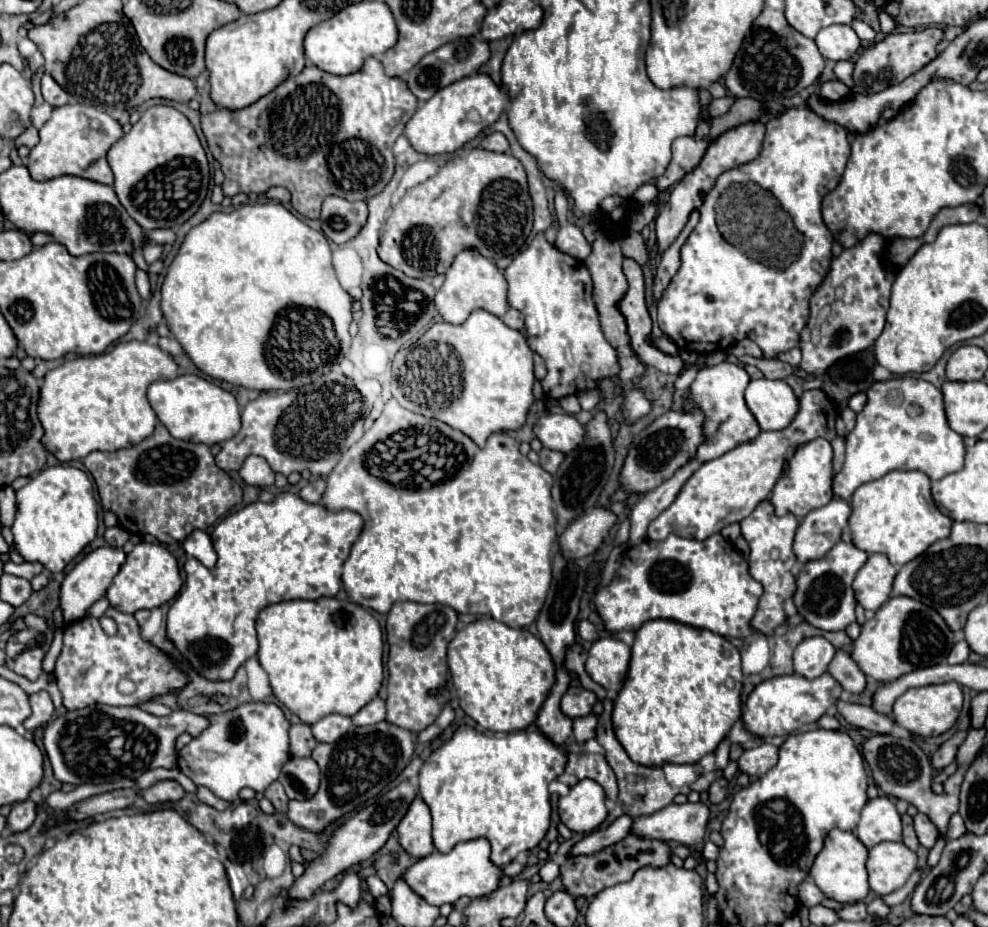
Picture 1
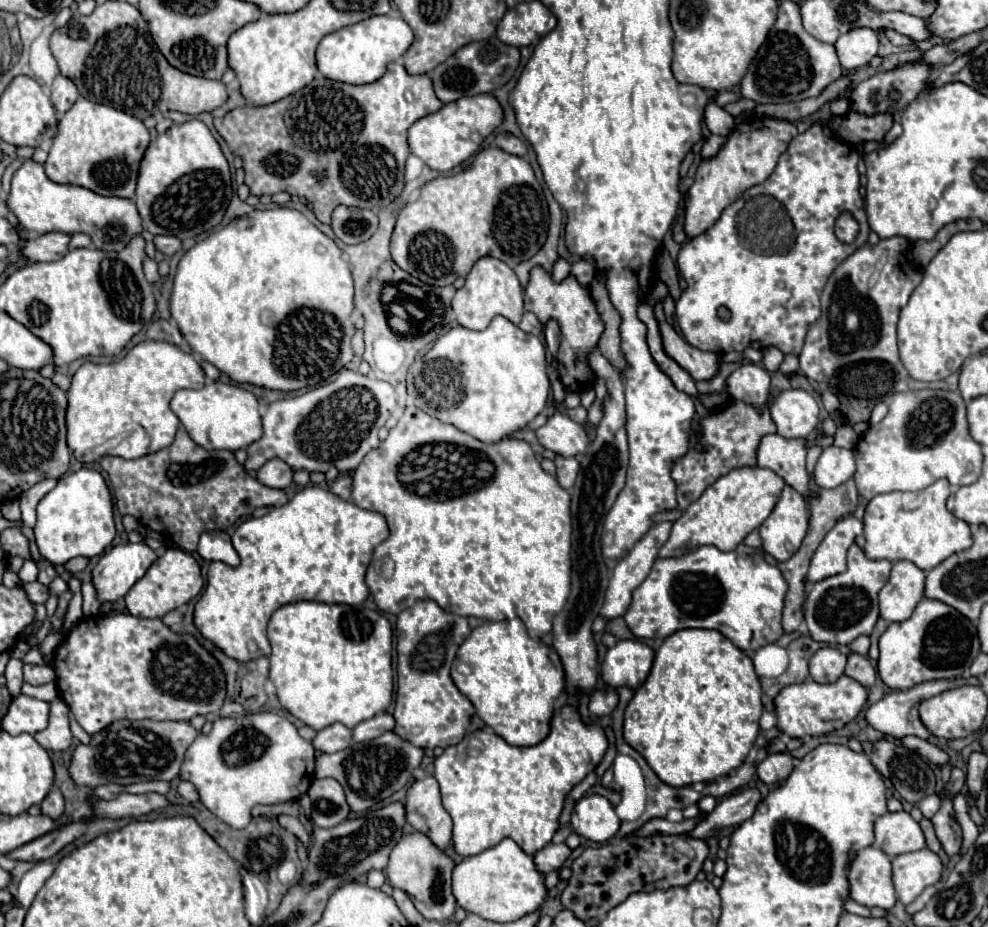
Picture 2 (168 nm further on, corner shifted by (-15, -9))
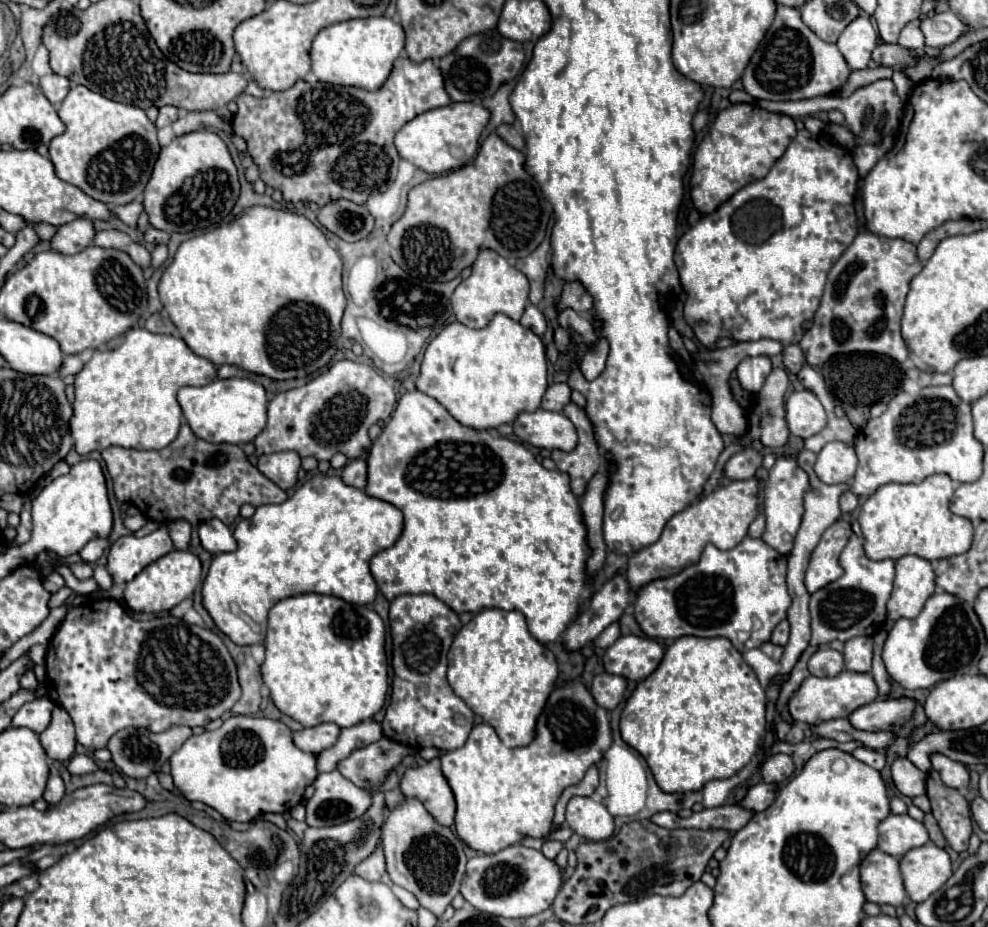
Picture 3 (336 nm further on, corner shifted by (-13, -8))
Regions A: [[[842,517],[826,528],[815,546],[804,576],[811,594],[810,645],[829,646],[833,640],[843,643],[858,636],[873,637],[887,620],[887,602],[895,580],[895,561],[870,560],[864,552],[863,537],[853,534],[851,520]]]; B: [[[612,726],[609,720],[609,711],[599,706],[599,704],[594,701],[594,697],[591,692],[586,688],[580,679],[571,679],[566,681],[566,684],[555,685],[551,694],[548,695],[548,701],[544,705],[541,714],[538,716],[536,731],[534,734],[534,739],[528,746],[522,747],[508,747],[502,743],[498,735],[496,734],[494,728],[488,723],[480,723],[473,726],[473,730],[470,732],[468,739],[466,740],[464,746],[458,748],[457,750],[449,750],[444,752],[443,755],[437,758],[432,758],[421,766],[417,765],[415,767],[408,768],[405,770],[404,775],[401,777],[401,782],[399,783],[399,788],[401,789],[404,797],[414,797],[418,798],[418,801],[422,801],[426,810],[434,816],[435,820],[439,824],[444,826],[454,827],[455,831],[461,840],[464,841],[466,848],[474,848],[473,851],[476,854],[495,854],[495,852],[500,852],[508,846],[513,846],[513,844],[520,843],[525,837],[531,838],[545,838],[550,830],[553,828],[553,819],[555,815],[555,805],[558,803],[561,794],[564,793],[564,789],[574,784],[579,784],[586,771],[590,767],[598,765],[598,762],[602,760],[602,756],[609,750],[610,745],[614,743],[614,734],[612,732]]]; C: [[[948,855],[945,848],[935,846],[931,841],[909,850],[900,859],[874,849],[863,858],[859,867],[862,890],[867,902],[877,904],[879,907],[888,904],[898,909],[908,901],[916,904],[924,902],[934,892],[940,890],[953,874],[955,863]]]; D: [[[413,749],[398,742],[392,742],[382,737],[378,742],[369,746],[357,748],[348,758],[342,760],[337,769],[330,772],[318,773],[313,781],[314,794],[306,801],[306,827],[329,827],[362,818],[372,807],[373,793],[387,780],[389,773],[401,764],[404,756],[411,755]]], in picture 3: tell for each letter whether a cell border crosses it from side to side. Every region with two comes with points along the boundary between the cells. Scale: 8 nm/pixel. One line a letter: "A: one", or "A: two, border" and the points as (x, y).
A: two, border (852, 532), (839, 553), (841, 574), (811, 595)
B: two, border (441, 756), (440, 769), (453, 794), (456, 807), (454, 826)
C: two, border (899, 859), (899, 869), (908, 900)
D: two, border (337, 768), (343, 776), (372, 793)

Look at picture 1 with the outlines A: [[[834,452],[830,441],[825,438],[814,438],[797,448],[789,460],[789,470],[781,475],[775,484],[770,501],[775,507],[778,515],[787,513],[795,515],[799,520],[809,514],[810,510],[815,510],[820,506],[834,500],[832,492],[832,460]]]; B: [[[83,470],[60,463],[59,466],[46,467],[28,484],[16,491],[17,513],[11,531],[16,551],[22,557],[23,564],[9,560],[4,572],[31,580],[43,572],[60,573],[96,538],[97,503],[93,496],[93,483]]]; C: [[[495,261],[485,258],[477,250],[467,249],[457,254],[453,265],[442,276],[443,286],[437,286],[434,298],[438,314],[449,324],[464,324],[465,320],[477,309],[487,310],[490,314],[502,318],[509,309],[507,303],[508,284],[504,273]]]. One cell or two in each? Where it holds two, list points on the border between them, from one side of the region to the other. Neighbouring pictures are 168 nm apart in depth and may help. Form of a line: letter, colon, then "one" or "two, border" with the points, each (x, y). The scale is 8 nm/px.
A: one
B: two, border (21, 560), (38, 561), (46, 570)
C: one

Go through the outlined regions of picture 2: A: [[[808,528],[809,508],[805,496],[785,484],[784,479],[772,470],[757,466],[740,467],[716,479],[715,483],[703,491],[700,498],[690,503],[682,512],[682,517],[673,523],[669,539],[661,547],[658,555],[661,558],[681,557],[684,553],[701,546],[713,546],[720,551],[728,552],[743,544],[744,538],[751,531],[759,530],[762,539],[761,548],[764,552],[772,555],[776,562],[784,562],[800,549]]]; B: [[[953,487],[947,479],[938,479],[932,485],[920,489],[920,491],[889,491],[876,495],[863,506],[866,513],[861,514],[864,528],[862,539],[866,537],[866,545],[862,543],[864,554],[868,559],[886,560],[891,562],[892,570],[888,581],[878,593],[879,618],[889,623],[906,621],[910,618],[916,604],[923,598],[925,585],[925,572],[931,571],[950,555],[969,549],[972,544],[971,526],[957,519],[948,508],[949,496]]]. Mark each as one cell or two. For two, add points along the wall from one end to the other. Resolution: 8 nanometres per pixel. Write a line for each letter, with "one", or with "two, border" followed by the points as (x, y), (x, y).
A: two, border (785, 484), (780, 491), (775, 505), (759, 525), (759, 529)
B: two, border (892, 564), (897, 560), (910, 560), (925, 571)

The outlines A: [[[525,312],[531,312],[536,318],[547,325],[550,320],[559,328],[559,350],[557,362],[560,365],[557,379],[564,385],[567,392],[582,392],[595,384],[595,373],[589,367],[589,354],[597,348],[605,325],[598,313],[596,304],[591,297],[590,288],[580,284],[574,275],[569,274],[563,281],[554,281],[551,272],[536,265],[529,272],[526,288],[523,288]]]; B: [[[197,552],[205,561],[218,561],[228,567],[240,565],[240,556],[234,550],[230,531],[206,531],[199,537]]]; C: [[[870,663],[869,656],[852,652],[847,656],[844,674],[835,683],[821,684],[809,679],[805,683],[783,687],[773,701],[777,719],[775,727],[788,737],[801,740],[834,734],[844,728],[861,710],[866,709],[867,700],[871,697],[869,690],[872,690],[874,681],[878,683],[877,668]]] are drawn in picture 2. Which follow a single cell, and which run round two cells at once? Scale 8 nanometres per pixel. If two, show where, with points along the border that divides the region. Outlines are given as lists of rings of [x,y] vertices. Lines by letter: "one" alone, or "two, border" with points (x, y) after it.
A: one
B: one
C: two, border (844, 674), (849, 678), (857, 680), (868, 690)

